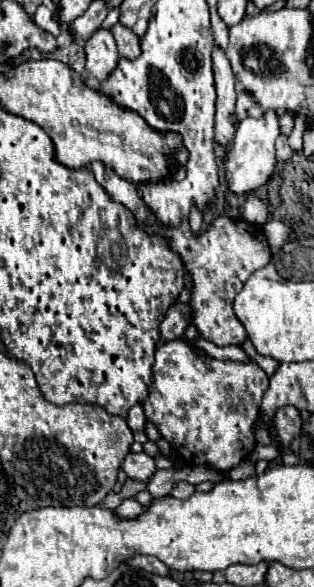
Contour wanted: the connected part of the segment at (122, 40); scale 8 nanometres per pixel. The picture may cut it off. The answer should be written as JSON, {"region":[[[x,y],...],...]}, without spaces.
{"region":[[[116,22],[110,30],[116,38],[116,44],[118,44],[118,52],[120,56],[124,58],[136,58],[140,54],[140,38],[124,24]]]}

